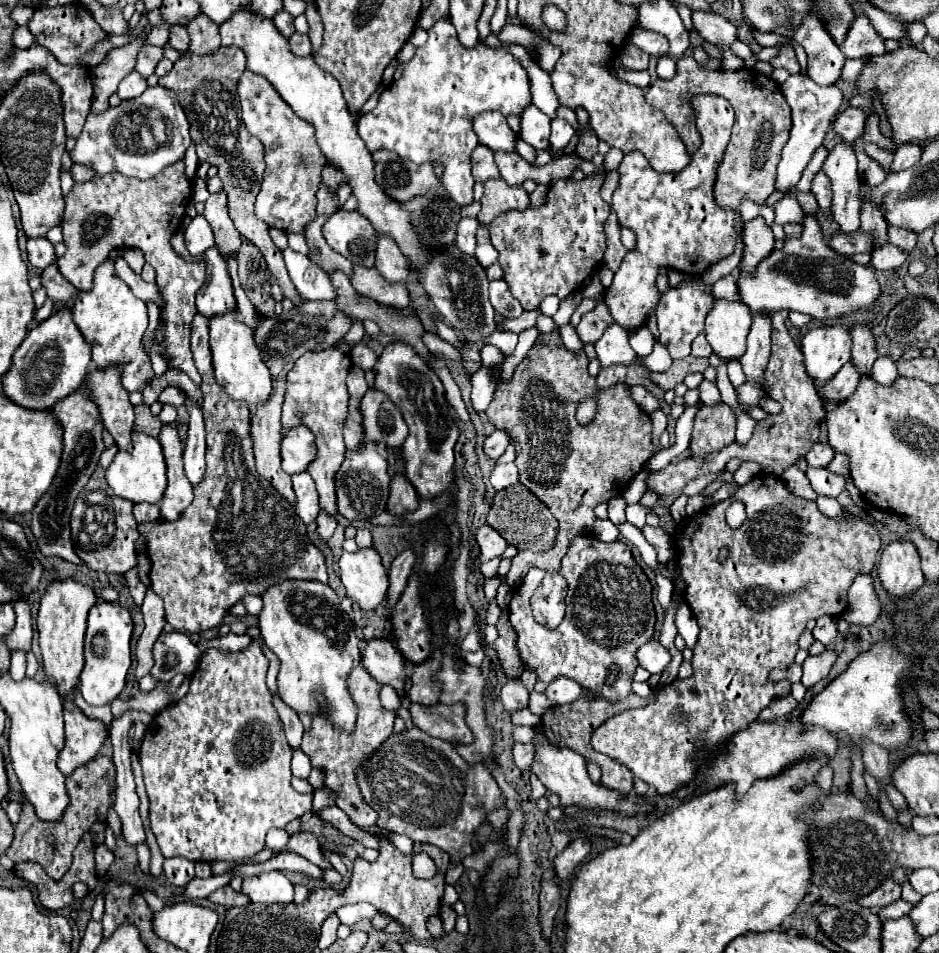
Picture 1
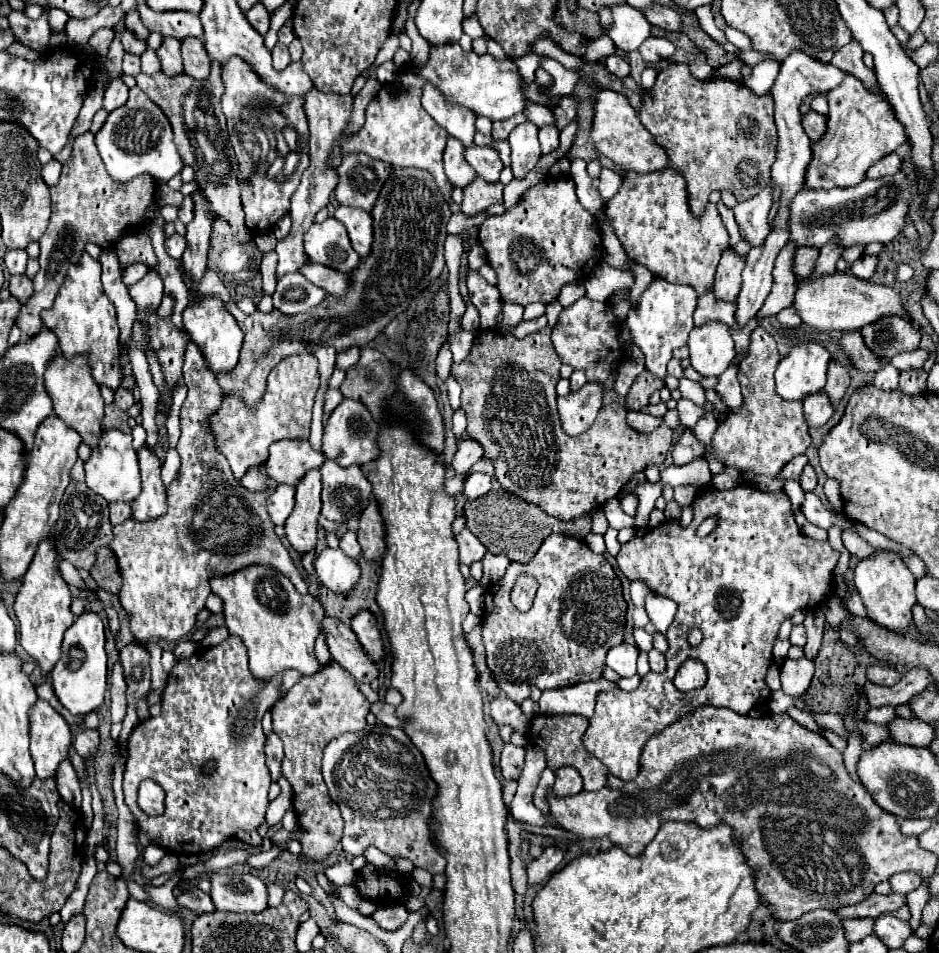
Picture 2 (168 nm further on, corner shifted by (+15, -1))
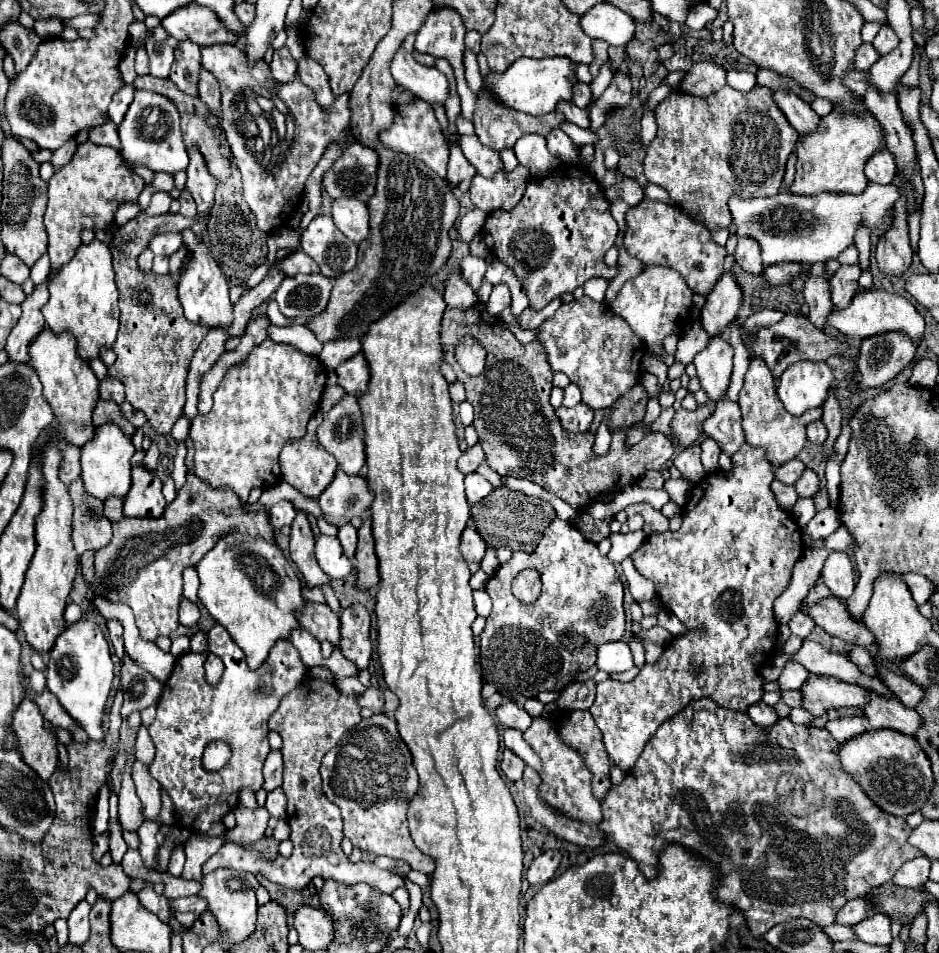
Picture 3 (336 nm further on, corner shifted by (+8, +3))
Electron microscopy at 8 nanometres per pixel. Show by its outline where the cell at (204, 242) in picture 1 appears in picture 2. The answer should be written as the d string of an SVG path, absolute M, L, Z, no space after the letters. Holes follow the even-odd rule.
M173 234L173 236L169 236L169 238L165 240L165 250L167 250L167 254L169 254L171 258L177 258L177 260L181 258L185 246L187 246L187 240L185 240L183 236L179 236L179 234Z

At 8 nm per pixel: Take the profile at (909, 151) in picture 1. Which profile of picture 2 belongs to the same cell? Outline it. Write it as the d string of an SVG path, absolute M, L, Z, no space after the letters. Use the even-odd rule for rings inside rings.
M893 152L893 154L881 158L879 162L875 162L875 164L867 170L867 176L869 176L869 178L883 178L883 176L895 174L899 168L901 168L901 158Z

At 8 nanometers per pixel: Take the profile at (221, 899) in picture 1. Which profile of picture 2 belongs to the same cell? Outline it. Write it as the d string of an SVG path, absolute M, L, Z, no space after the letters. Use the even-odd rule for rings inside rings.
M191 888L189 892L183 892L179 898L177 898L177 904L183 906L183 908L189 908L191 912L195 914L203 914L203 912L213 912L215 906L209 898L209 894L201 892L199 888Z

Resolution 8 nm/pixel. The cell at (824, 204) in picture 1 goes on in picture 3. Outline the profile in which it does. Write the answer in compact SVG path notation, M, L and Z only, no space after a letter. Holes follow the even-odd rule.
M870 184L862 194L832 194L820 192L816 196L778 192L772 198L742 200L732 196L728 202L730 214L736 220L736 234L752 234L760 242L762 262L766 266L776 262L826 262L838 260L838 256L854 244L856 230L860 226L878 228L894 212L894 204L900 200L900 188L896 184Z

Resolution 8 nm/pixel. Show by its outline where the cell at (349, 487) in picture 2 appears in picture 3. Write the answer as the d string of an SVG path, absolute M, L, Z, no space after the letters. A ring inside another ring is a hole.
M336 470L330 486L320 494L318 502L326 522L344 526L350 518L362 518L374 500L374 492L368 488L368 480L362 476L348 476L344 470Z

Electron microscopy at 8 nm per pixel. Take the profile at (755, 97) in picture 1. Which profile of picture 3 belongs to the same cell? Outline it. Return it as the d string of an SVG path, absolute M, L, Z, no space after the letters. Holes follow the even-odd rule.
M724 86L708 98L678 90L656 106L656 122L658 132L648 146L644 174L650 182L662 186L680 208L688 210L690 214L700 214L708 230L720 230L728 226L726 204L732 196L748 200L778 194L786 160L798 142L796 130L788 124L786 116L774 100L774 90L768 86L754 86L750 92Z

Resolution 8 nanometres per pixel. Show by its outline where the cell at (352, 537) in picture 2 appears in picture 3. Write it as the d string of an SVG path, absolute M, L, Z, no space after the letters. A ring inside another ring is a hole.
M344 524L340 530L338 530L338 540L344 548L344 554L352 560L354 558L354 552L356 552L356 544L358 544L358 534L356 534L356 528L352 524Z

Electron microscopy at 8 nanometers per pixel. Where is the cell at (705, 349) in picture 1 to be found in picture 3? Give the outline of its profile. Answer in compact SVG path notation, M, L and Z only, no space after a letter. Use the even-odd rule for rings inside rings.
M694 322L694 324L690 324L684 332L682 332L682 336L680 336L680 340L678 340L678 350L676 350L676 360L678 362L684 362L684 364L690 364L692 362L692 358L708 344L708 334L702 330L702 326L698 324L698 322Z

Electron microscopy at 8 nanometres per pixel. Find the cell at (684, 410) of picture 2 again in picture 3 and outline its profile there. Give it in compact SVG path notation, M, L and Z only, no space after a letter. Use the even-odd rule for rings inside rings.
M760 310L760 312L752 314L752 316L744 322L746 334L756 334L760 328L774 326L774 324L778 324L782 318L784 318L784 314L782 314L780 310Z

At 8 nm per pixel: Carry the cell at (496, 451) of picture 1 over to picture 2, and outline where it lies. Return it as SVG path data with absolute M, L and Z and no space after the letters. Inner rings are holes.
M463 440L459 442L459 448L451 460L451 466L457 474L467 474L471 466L483 458L483 448L475 440Z

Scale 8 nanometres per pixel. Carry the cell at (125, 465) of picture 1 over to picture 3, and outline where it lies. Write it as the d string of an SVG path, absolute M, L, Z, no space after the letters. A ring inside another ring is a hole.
M102 424L96 428L94 438L84 444L82 448L82 480L88 494L106 500L108 496L124 498L132 488L132 464L130 458L134 456L136 448L132 438L126 436L116 424Z

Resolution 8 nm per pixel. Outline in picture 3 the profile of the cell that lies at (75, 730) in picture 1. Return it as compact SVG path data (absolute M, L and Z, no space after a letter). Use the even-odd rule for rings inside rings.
M26 698L16 710L14 730L20 742L20 752L24 762L40 774L40 778L48 780L58 766L58 738L54 730L44 728L46 718L42 716L38 704Z

